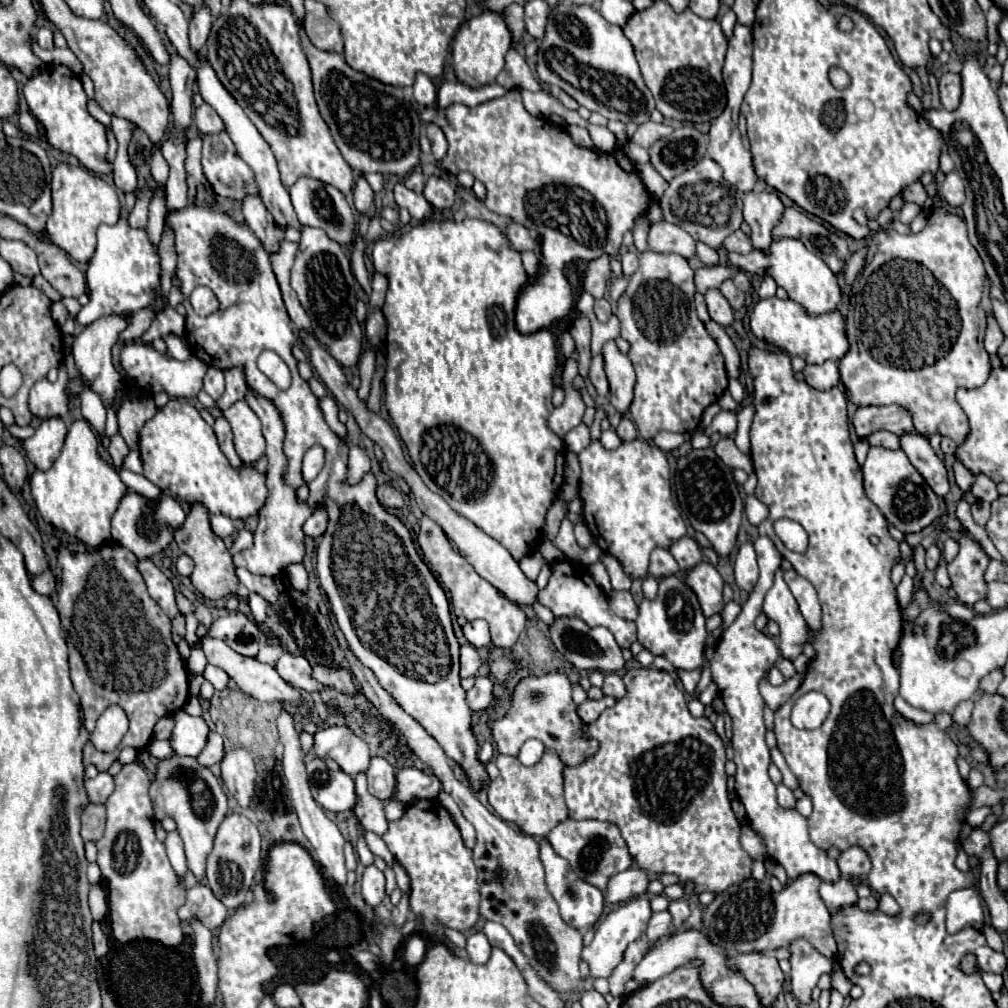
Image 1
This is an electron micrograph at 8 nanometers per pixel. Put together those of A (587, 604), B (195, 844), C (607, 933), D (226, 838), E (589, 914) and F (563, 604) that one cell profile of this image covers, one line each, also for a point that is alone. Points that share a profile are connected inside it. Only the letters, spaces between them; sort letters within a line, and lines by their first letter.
A F
B
C
D
E

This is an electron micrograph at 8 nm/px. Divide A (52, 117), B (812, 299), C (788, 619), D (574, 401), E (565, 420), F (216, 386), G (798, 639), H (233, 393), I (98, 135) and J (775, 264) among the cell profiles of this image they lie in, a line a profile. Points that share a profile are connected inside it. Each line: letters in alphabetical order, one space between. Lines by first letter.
A I
B J
C G
D E
F
H

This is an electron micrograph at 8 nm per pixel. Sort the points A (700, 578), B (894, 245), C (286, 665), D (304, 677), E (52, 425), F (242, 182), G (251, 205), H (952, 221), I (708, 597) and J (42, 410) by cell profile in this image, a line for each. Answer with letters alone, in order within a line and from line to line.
A I
B H
C D
E
F
G
J

